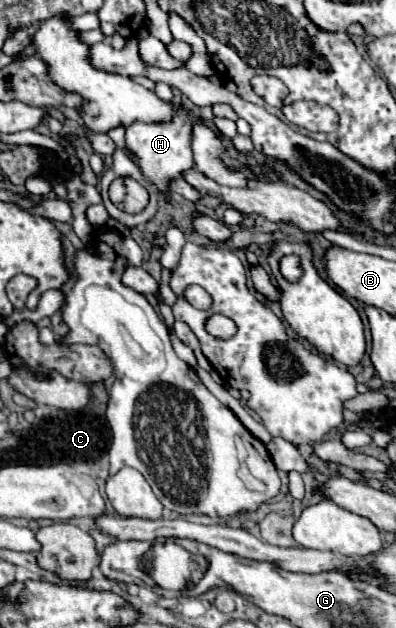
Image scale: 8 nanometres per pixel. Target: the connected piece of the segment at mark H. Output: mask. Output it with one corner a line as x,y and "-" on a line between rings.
174,106
174,116
170,122
154,122
154,124
134,122
126,128
126,146
136,154
144,176
148,176
150,182
162,192
168,190
168,180
180,178
184,170
194,166
192,124
194,124
194,116
180,106

